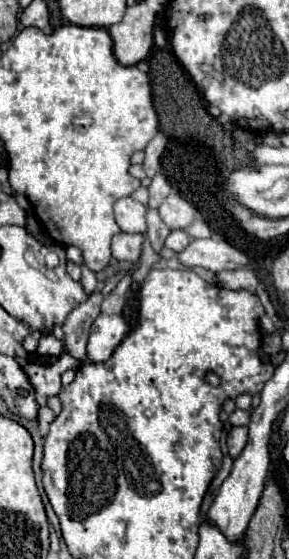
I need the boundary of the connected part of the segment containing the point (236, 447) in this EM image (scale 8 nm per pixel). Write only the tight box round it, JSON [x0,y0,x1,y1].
[227,427,249,459]

